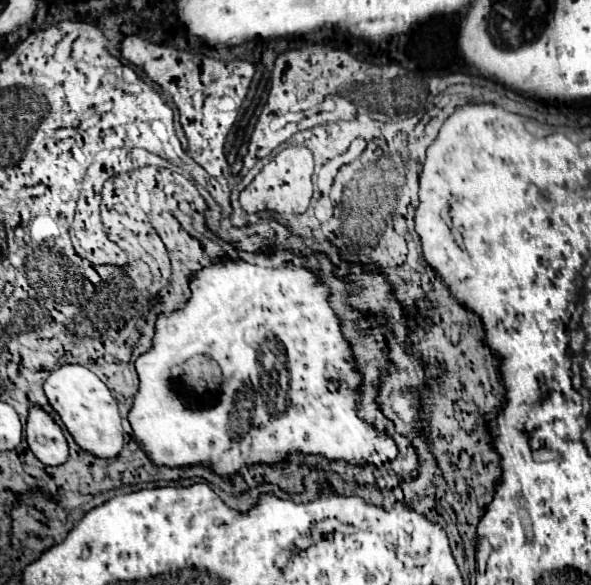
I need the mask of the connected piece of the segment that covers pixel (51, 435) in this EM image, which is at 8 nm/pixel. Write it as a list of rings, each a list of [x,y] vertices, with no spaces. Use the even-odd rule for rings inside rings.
[[[31,405],[27,409],[27,427],[25,433],[29,449],[46,466],[57,466],[67,461],[69,447],[61,425],[41,409]]]

